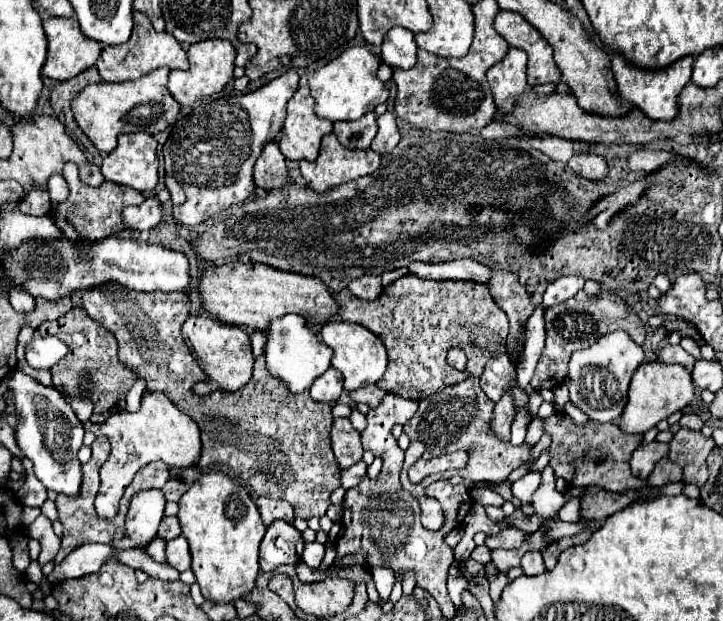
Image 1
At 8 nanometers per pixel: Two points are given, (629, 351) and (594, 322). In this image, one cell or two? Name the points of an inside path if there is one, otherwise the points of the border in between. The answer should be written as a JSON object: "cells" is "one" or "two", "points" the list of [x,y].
{"cells":"two","points":[[565,382],[569,373],[571,356],[576,351],[591,347],[604,335],[622,330],[630,335],[638,345],[642,346]]}

